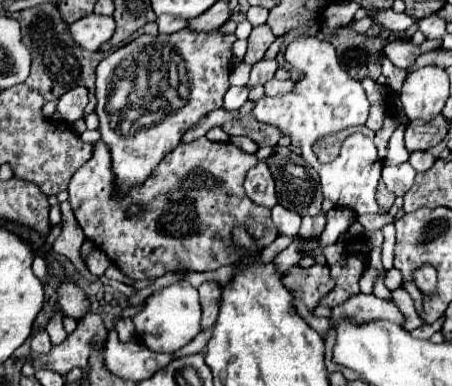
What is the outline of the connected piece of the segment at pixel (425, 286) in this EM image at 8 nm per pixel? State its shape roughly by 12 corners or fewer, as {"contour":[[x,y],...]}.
{"contour":[[434,267],[418,269],[414,273],[416,285],[426,295],[436,289]]}

